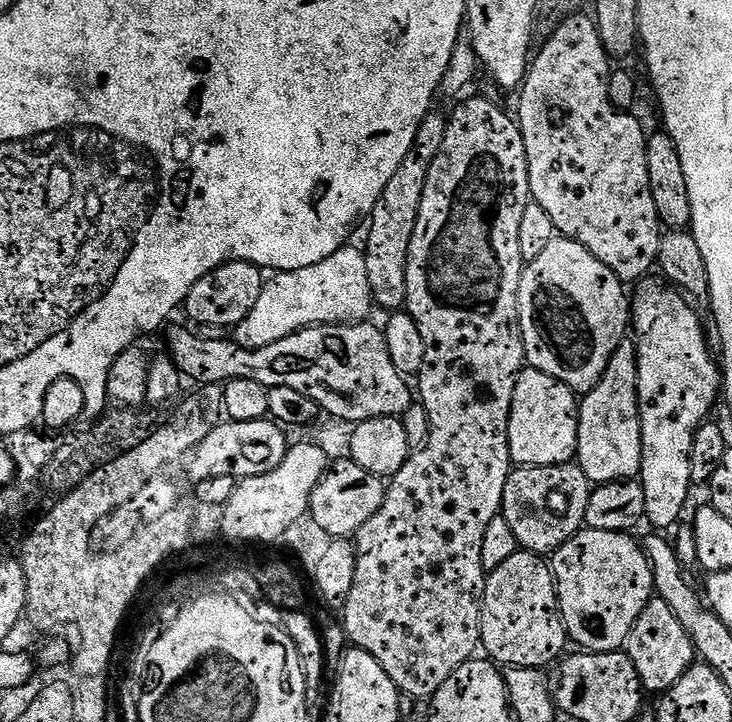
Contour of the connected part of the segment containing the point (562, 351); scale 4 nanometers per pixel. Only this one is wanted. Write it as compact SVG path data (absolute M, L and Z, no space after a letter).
M563 238L552 240L550 246L546 246L546 250L542 250L542 254L538 254L538 258L534 258L534 262L527 264L524 273L520 275L520 333L524 343L524 358L527 367L542 370L542 374L550 374L550 378L558 378L558 382L570 386L577 394L587 394L602 378L614 350L618 350L618 346L629 335L630 296L629 293L624 293L624 288L626 288L625 281L619 280L614 274L614 270L610 270L610 266L598 262L598 258L594 258L594 254L590 254L590 250L586 250L586 246Z

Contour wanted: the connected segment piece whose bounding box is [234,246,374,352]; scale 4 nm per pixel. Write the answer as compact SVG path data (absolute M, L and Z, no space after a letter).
M345 246L330 258L322 258L322 262L314 262L314 266L306 266L302 270L277 272L265 283L262 294L258 294L258 303L254 310L242 318L242 322L234 329L234 339L238 346L248 348L252 352L262 346L270 346L290 334L300 332L304 328L319 328L322 324L355 324L369 319L374 312L370 278L366 278L366 258L359 247Z

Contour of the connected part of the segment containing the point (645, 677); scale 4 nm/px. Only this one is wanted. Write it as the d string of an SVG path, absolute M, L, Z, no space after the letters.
M659 598L649 600L647 606L638 614L634 626L626 641L626 651L630 662L634 662L634 670L638 670L640 685L645 693L663 694L676 685L690 670L697 659L696 647L692 645L690 634L682 622L678 622L678 614L666 606Z

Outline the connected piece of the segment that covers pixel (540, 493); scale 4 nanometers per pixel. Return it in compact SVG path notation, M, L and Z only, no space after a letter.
M569 462L553 467L517 467L508 476L503 491L504 516L519 549L537 556L551 556L569 538L583 529L592 485L578 464Z

